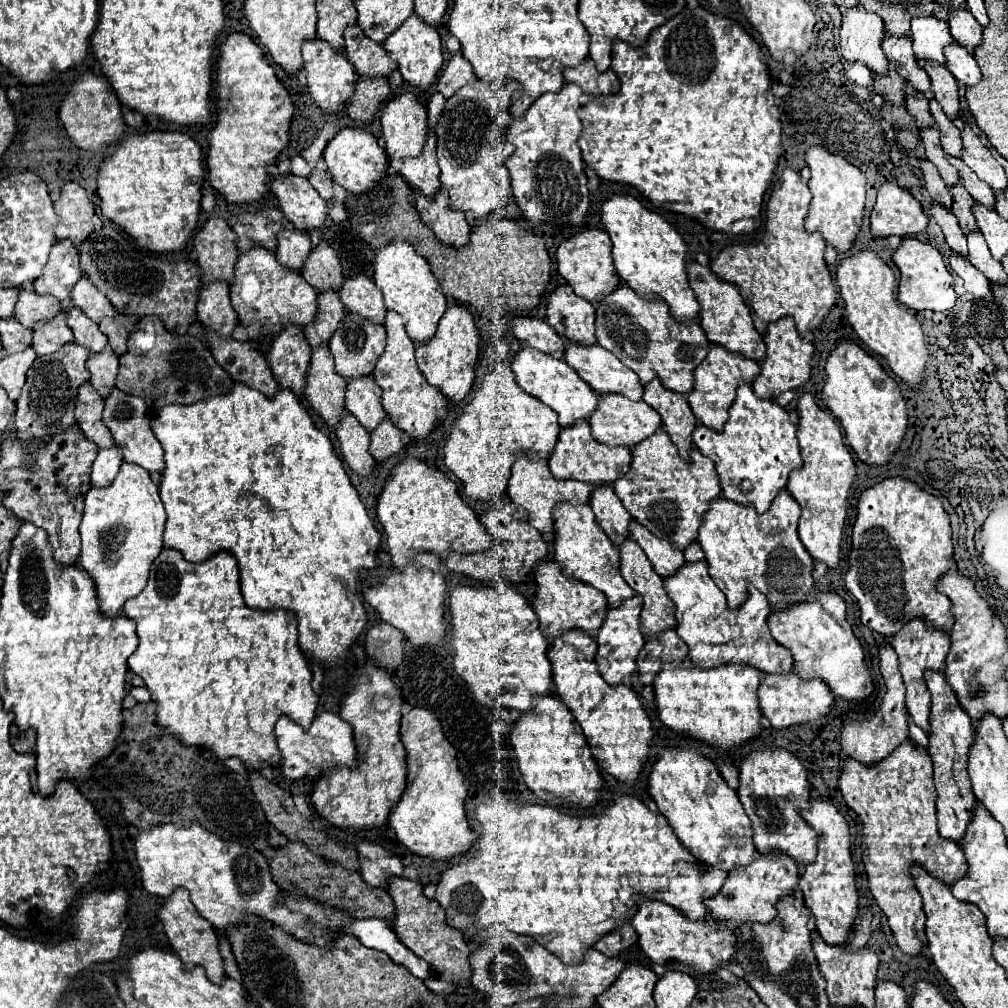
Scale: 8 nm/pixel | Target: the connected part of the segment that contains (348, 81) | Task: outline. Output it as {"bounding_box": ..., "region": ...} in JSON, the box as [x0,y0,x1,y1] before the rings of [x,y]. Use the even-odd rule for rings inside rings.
{"bounding_box":[303,38,357,114],"region":[[[319,38],[303,44],[303,60],[305,60],[305,70],[307,70],[309,94],[313,96],[315,104],[329,114],[343,112],[345,106],[353,98],[353,88],[355,88],[355,80],[357,80],[353,64],[343,56],[343,52],[335,52],[327,42],[323,42]]]}

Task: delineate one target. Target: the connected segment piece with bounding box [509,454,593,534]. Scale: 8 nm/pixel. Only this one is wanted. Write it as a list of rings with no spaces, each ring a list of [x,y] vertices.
[[[517,456],[513,468],[511,468],[511,478],[509,478],[509,498],[519,504],[521,508],[527,510],[529,514],[529,524],[537,528],[541,534],[555,534],[553,530],[553,508],[559,502],[571,502],[583,506],[583,502],[589,502],[593,488],[585,482],[577,480],[555,480],[553,474],[547,470],[547,462],[533,462],[527,456]]]

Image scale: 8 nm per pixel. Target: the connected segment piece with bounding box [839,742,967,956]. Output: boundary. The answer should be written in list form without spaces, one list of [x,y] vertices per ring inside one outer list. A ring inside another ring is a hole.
[[[905,742],[895,750],[891,756],[883,758],[881,762],[873,766],[863,766],[855,762],[853,758],[845,758],[843,772],[839,778],[839,788],[843,792],[843,798],[851,810],[861,818],[863,822],[863,864],[869,878],[869,890],[873,892],[873,898],[877,900],[879,908],[887,914],[889,928],[895,936],[897,948],[907,956],[919,956],[921,950],[927,946],[925,940],[925,912],[921,908],[921,896],[913,884],[911,878],[911,866],[921,866],[927,872],[931,872],[937,880],[951,886],[951,882],[957,882],[967,874],[967,862],[963,858],[963,852],[959,844],[951,840],[943,840],[937,832],[937,816],[935,816],[935,786],[933,786],[933,766],[929,754],[921,754],[913,742]]]

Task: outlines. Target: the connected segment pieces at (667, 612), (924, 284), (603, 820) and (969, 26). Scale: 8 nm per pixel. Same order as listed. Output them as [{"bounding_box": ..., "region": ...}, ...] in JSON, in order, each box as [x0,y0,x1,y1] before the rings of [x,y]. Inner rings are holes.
[{"bounding_box":[619,538,677,636],"region":[[[627,538],[619,546],[619,554],[621,554],[621,576],[623,576],[623,580],[643,598],[643,610],[641,610],[641,632],[643,632],[643,636],[659,634],[659,630],[671,630],[671,626],[677,626],[675,606],[663,588],[663,580],[655,574],[651,562],[643,554],[643,550],[637,546],[637,542]]]},{"bounding_box":[893,238,955,310],"region":[[[905,238],[893,254],[893,262],[901,272],[897,300],[911,310],[951,310],[955,306],[953,276],[949,274],[943,256],[931,244],[925,244],[915,238]]]},{"bounding_box":[435,794,727,966],"region":[[[495,794],[487,803],[477,806],[475,816],[483,826],[477,850],[465,856],[461,864],[443,872],[435,894],[445,910],[447,924],[463,932],[465,942],[471,942],[483,928],[503,924],[515,934],[531,936],[561,962],[573,966],[583,960],[585,952],[591,950],[599,938],[631,922],[637,912],[635,896],[667,902],[693,922],[707,920],[703,900],[713,898],[727,878],[727,872],[691,858],[667,820],[661,814],[649,812],[649,808],[633,796],[615,798],[611,806],[605,808],[605,814],[599,816],[571,816],[565,810],[549,806],[519,808],[511,800]]]},{"bounding_box":[947,6,983,52],"region":[[[951,6],[947,14],[947,24],[949,24],[949,32],[955,38],[955,42],[969,48],[969,52],[973,52],[981,44],[983,26],[979,26],[979,22],[973,18],[969,10]]]}]

